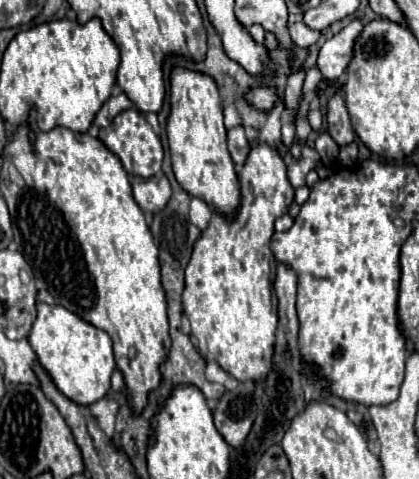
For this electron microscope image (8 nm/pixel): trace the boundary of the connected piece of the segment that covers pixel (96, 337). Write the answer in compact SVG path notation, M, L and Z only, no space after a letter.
M38 303L36 321L30 331L30 343L42 367L48 371L56 387L80 405L92 405L110 391L110 377L116 367L112 355L112 341L108 333L96 329L76 313L54 303Z

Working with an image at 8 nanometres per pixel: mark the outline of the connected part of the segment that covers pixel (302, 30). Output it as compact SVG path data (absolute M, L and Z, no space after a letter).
M294 23L294 25L290 25L288 29L290 29L292 39L294 39L294 43L296 43L298 47L310 47L310 45L314 45L314 43L320 39L320 35L322 35L320 31L310 29L306 23Z

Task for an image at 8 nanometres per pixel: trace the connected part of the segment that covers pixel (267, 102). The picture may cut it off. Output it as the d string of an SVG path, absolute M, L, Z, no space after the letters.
M260 87L260 89L248 91L246 99L248 99L256 109L272 109L272 107L274 107L274 101L276 101L276 93L274 93L274 89Z

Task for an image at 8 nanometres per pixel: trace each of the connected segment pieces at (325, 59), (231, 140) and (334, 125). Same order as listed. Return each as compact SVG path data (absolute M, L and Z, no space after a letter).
M352 19L340 33L336 33L332 39L328 39L322 45L316 63L326 79L342 77L344 69L348 67L348 61L352 59L352 45L360 35L360 29L362 29L362 21Z
M242 127L228 129L228 151L232 155L232 161L236 163L236 169L240 169L240 165L244 165L244 161L248 157L248 149L250 149L250 141L248 141L244 129Z
M336 91L328 101L326 121L328 121L328 133L338 145L348 145L354 139L350 115L346 111L346 103L344 103L340 91Z

